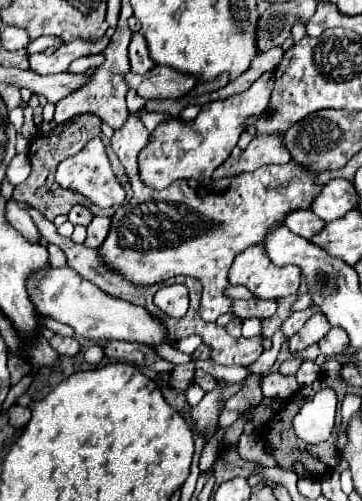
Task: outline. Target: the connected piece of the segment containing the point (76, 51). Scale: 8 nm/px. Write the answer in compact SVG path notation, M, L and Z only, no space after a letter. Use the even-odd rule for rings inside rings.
M106 36L96 40L96 42L72 40L72 42L62 44L60 48L56 48L56 52L52 56L46 56L46 54L32 54L32 56L28 56L30 70L34 70L36 74L66 72L72 60L82 58L82 56L90 56L90 54L102 54L106 46L108 46L108 38Z

